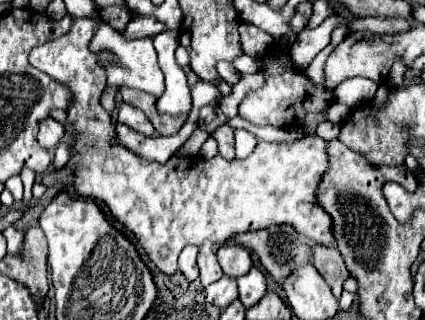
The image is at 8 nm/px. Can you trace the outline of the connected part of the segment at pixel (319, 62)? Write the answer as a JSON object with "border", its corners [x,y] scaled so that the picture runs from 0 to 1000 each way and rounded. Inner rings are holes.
{"border":[[[769,141],[760,156],[755,156],[736,184],[736,191],[727,200],[727,206],[715,216],[718,234],[736,253],[741,263],[751,263],[760,256],[762,228],[760,209],[765,206],[767,188],[779,172],[779,159],[784,159],[788,147],[784,141]]]}

